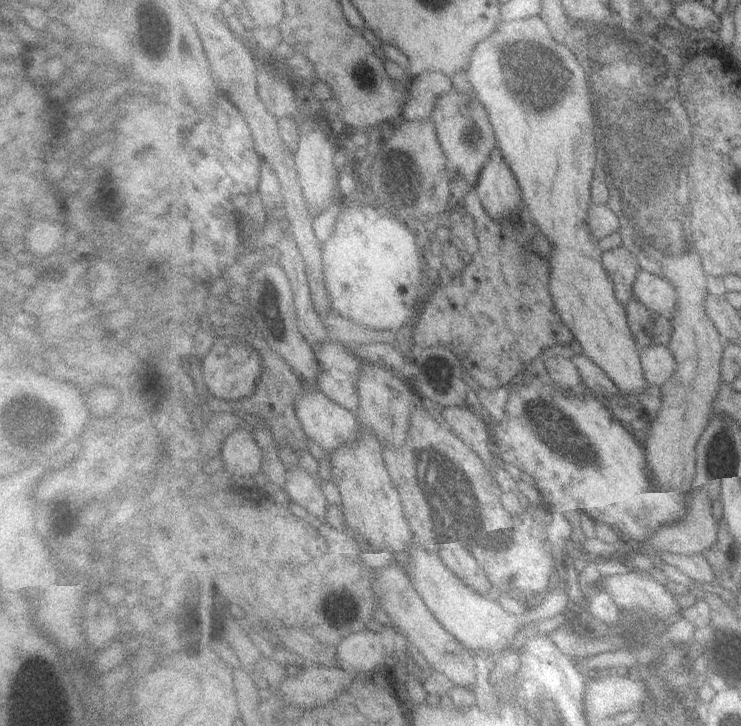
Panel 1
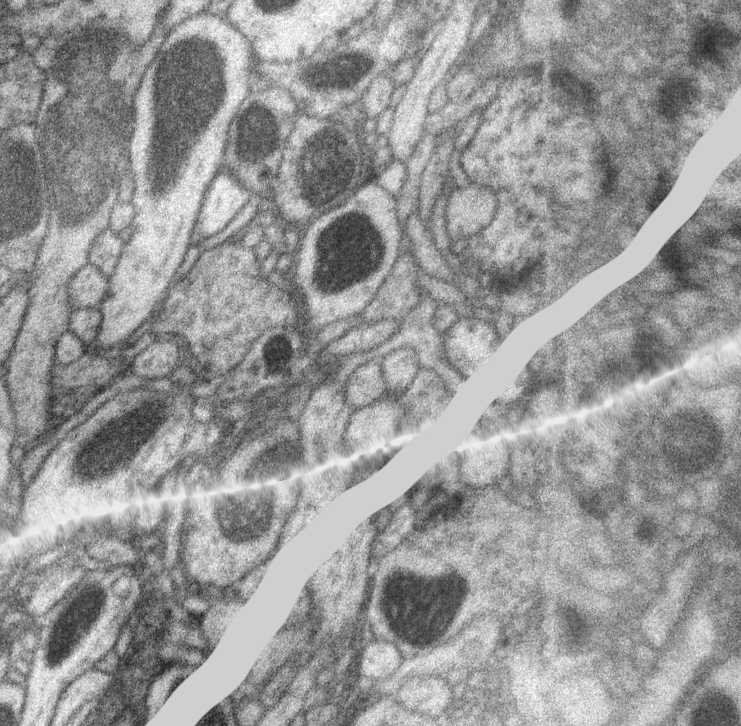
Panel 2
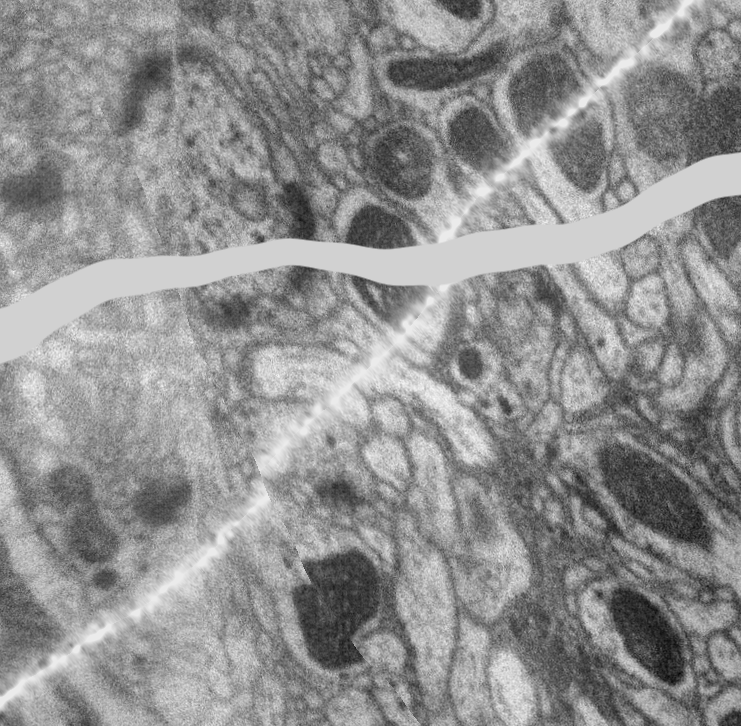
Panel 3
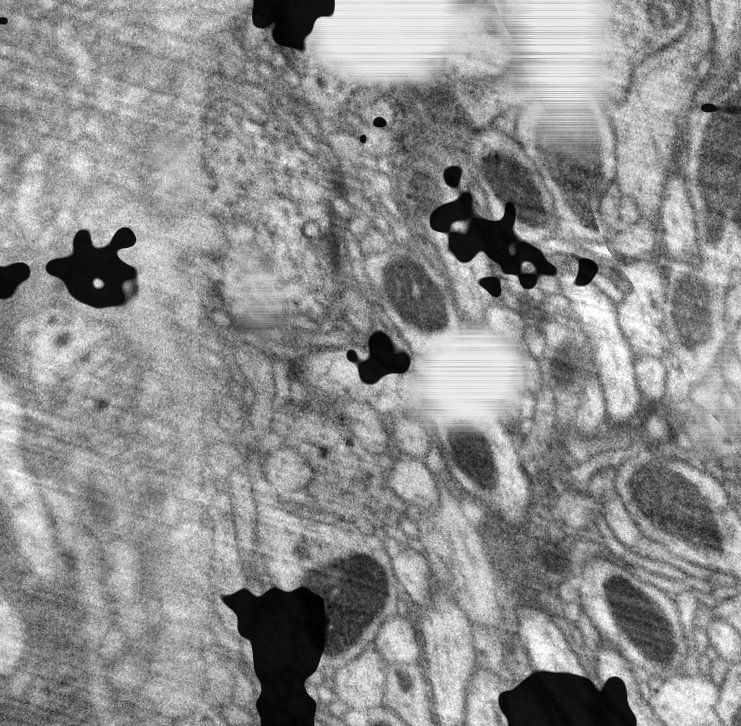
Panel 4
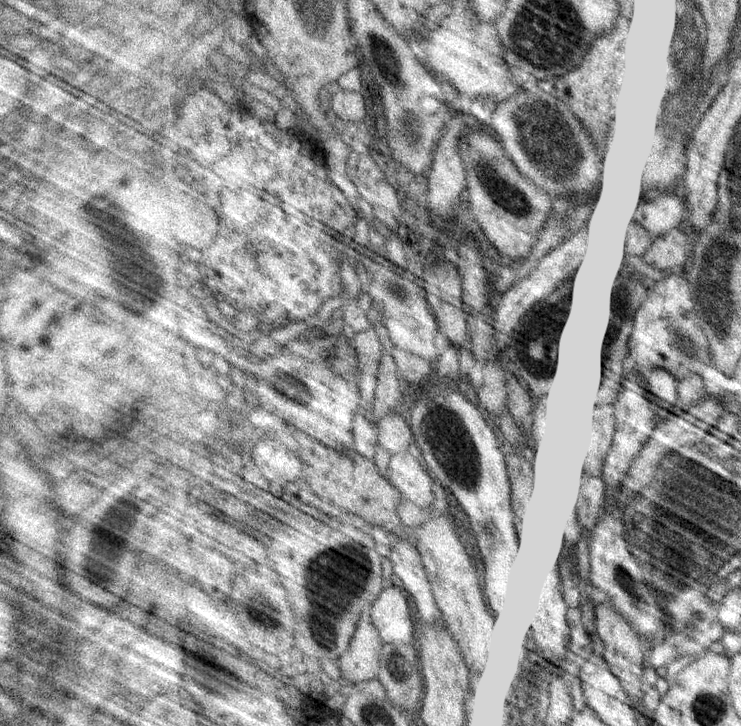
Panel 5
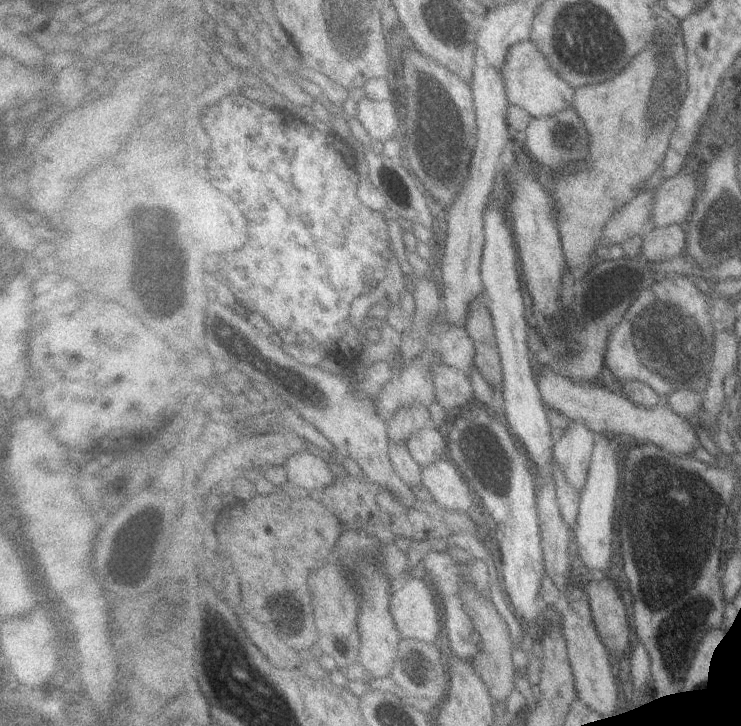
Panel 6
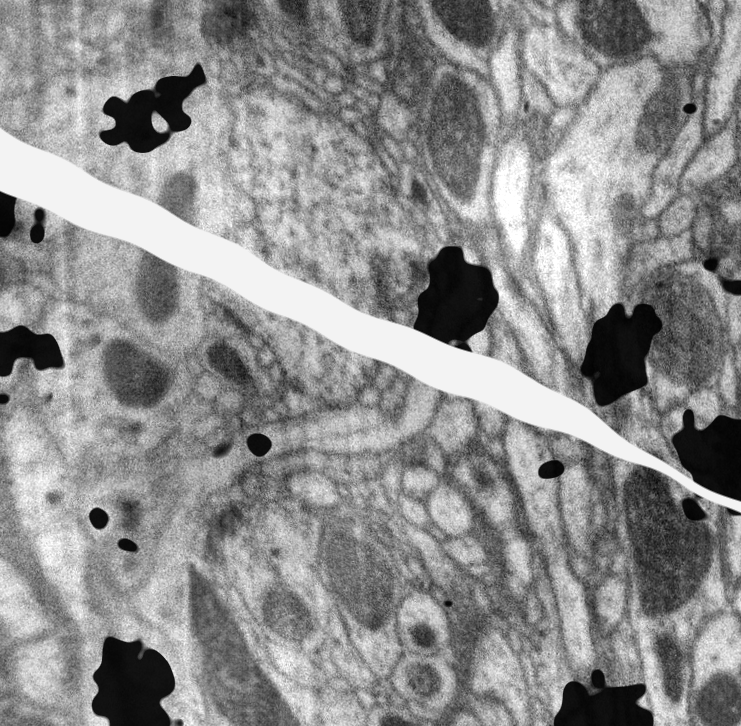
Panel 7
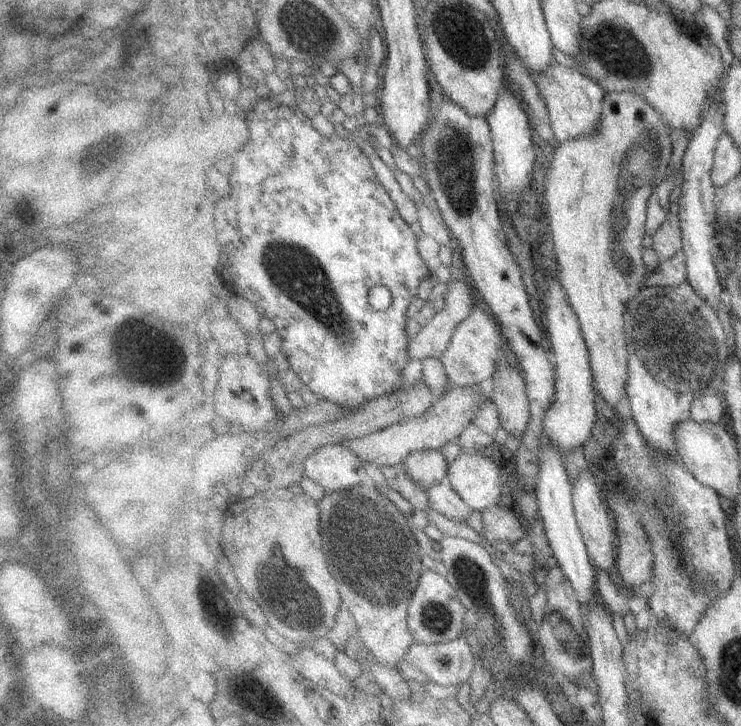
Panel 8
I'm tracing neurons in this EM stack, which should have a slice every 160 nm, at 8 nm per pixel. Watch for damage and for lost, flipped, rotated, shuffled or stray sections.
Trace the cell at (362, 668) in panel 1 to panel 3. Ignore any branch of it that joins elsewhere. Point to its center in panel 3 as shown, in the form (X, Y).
(385, 650)

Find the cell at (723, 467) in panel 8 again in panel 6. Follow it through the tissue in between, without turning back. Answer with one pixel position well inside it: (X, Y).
(603, 411)

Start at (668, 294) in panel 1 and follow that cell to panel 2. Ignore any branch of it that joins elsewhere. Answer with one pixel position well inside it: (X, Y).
(86, 288)

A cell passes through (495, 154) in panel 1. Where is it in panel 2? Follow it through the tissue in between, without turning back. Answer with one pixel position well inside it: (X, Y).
(222, 198)

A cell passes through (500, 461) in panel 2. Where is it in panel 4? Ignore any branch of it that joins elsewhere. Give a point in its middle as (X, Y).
(287, 470)

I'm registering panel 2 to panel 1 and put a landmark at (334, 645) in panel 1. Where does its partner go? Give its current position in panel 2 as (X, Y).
(423, 658)

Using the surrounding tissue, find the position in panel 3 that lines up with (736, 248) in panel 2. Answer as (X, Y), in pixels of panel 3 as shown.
(18, 238)

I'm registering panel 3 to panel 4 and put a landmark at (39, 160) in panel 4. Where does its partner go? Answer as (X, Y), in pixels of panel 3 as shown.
(28, 138)

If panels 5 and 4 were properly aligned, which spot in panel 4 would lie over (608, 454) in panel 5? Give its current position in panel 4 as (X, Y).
(595, 460)

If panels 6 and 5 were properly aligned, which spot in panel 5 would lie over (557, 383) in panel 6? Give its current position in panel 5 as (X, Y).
(534, 378)

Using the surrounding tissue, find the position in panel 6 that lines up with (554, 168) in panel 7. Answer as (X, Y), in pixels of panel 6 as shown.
(545, 187)

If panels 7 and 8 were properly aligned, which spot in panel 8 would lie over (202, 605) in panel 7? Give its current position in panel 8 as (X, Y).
(206, 598)

